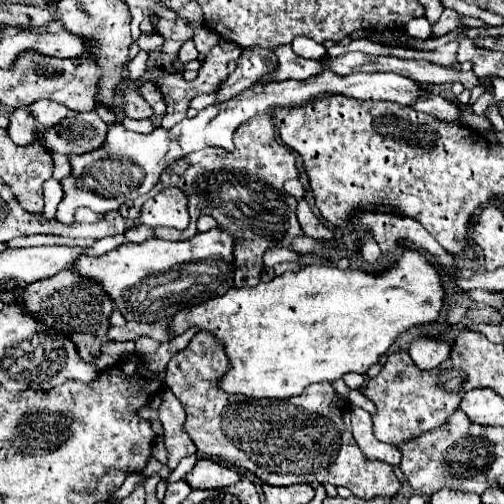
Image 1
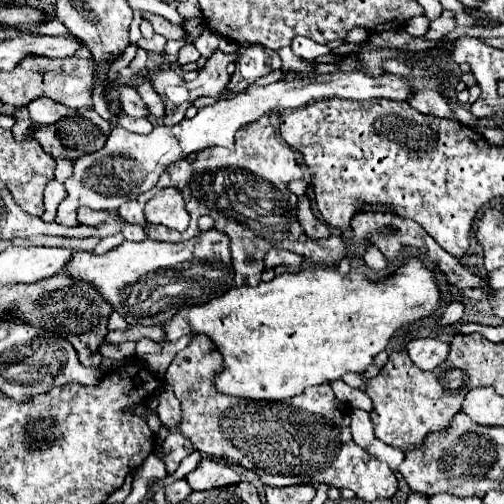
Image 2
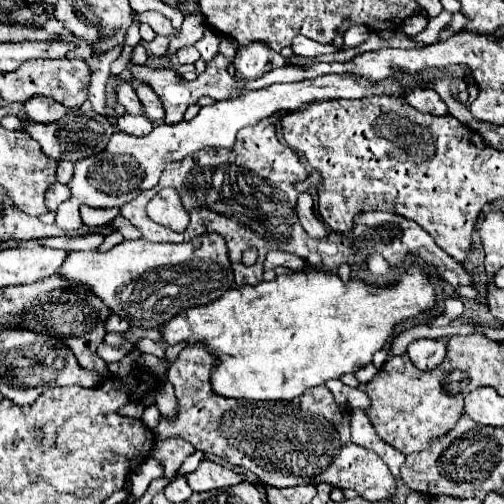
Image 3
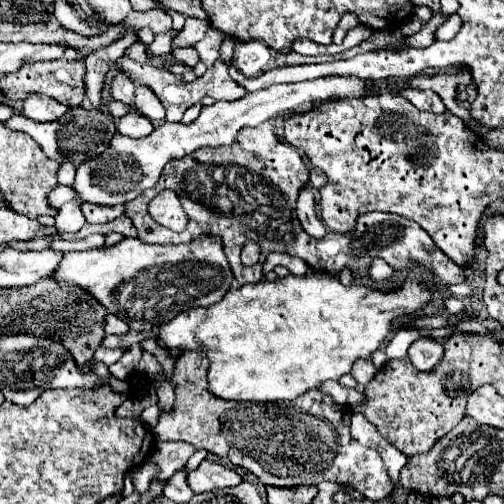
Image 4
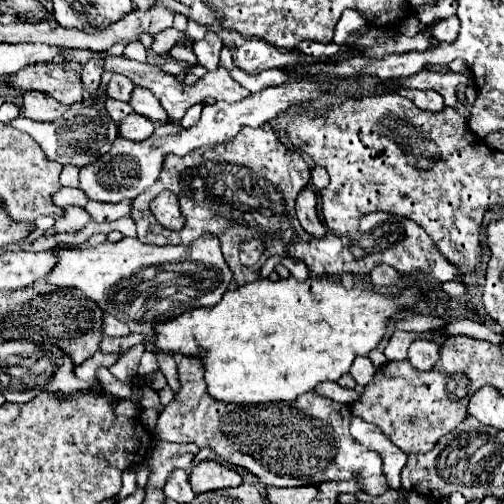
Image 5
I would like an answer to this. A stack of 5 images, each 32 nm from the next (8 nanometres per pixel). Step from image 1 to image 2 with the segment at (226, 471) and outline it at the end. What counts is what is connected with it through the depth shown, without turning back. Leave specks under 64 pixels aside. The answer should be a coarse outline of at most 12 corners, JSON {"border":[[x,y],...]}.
{"border":[[202,458],[186,482],[194,490],[238,484],[240,474]]}

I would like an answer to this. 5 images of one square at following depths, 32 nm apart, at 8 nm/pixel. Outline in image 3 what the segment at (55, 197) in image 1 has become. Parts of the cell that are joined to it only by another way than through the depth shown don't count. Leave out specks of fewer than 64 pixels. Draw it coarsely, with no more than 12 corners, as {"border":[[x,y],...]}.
{"border":[[54,182],[46,190],[48,212],[42,222],[54,222],[56,208],[70,198],[64,184]]}

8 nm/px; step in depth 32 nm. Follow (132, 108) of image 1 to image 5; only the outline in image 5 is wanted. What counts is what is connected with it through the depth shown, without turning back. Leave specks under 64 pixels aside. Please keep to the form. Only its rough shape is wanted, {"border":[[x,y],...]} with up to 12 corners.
{"border":[[112,76],[108,96],[130,102],[134,84],[126,76]]}

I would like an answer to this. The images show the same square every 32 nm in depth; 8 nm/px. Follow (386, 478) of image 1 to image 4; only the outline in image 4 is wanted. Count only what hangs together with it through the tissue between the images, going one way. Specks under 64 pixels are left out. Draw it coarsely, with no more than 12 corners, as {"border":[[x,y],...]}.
{"border":[[182,352],[152,430],[278,488],[322,480],[382,500],[378,452],[320,388],[240,404]]}

